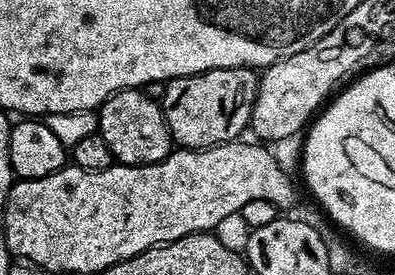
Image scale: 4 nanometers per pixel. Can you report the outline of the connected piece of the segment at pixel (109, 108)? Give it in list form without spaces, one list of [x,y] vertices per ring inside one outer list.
[[[124,88],[121,92],[112,92],[111,96],[97,109],[99,114],[99,131],[101,138],[105,138],[105,146],[109,146],[112,157],[121,164],[156,164],[173,151],[171,132],[163,117],[163,110],[158,100],[151,100],[142,90]]]

